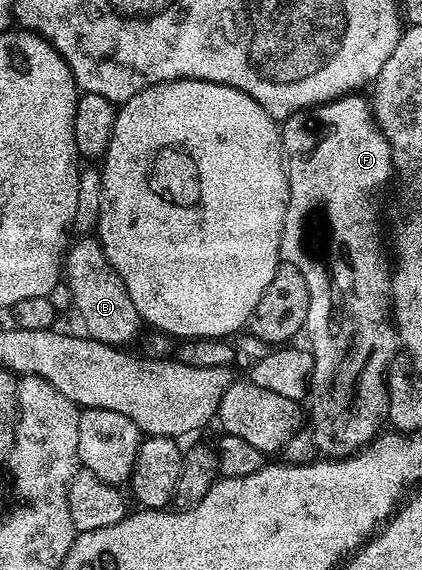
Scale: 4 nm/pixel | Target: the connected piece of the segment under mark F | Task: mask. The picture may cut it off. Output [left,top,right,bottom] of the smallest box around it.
[280,95,399,459]

